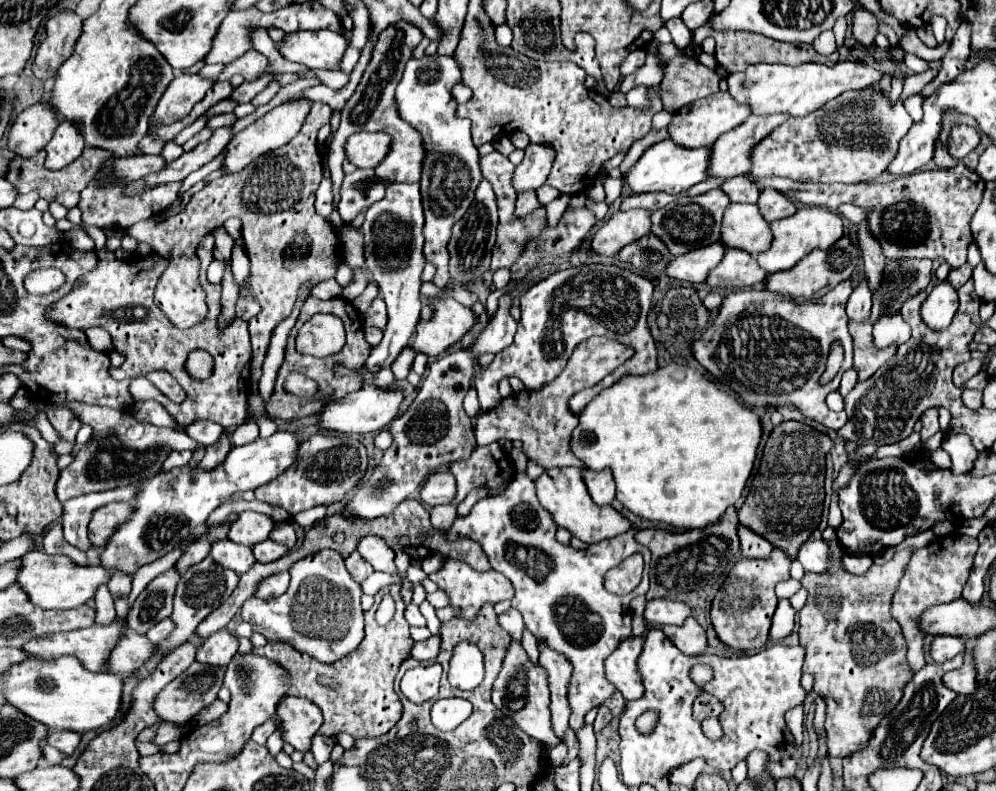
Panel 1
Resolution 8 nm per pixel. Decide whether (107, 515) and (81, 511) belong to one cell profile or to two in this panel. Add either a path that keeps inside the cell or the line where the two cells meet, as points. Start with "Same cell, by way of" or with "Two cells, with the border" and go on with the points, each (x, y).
Two cells, with the border (98, 550), (88, 540), (88, 524), (95, 509), (112, 502), (132, 504)

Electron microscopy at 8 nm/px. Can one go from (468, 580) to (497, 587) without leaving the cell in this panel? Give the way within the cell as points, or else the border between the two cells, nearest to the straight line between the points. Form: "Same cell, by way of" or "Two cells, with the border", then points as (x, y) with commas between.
Same cell, by way of (483, 581)

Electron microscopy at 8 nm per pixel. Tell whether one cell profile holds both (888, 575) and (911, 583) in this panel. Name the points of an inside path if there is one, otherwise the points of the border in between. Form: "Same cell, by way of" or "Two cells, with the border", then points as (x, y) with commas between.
Two cells, with the border (914, 550), (911, 560), (904, 570), (903, 578), (900, 578), (899, 586), (893, 595), (891, 607), (891, 615), (901, 626), (905, 638)

